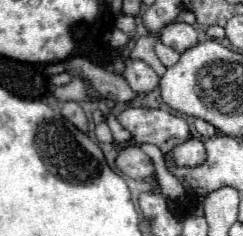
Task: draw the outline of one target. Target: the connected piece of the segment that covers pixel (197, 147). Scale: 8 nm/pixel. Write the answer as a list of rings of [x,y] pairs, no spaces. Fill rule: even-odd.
[[[190,138],[184,144],[172,148],[166,156],[170,156],[176,166],[188,166],[188,168],[200,166],[206,160],[204,140],[202,138]]]

